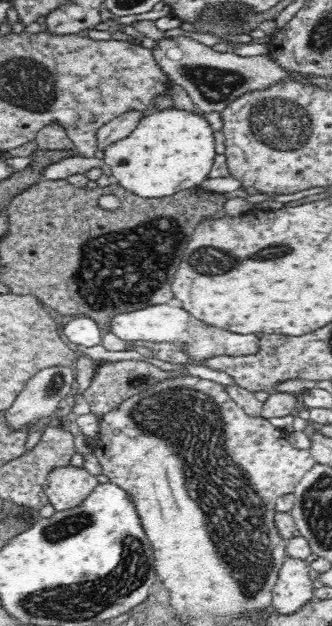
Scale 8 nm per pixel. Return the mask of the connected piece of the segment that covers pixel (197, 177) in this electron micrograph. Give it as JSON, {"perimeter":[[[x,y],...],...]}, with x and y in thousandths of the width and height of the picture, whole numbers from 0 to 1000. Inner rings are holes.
{"perimeter":[[[503,174],[428,187],[383,219],[313,238],[316,262],[340,275],[340,289],[419,315],[476,316],[593,300],[627,286],[648,244],[645,209],[599,184]]]}

